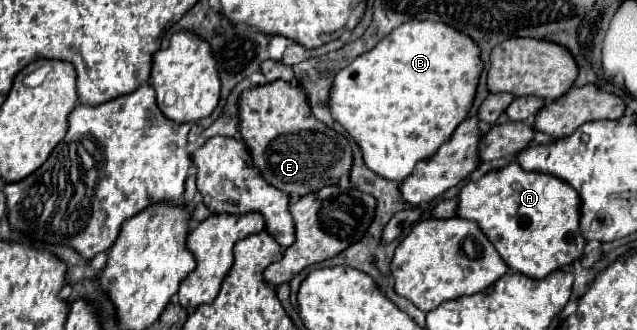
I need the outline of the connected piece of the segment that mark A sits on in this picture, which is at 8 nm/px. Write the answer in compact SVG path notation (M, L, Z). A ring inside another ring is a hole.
M510 162L500 170L490 170L476 182L468 182L462 188L458 200L460 204L456 214L460 218L474 220L496 246L504 262L512 270L518 270L530 278L544 278L546 274L570 266L584 256L586 240L580 234L580 196L572 186L568 186L568 182L562 182L556 176L526 172L516 162Z

